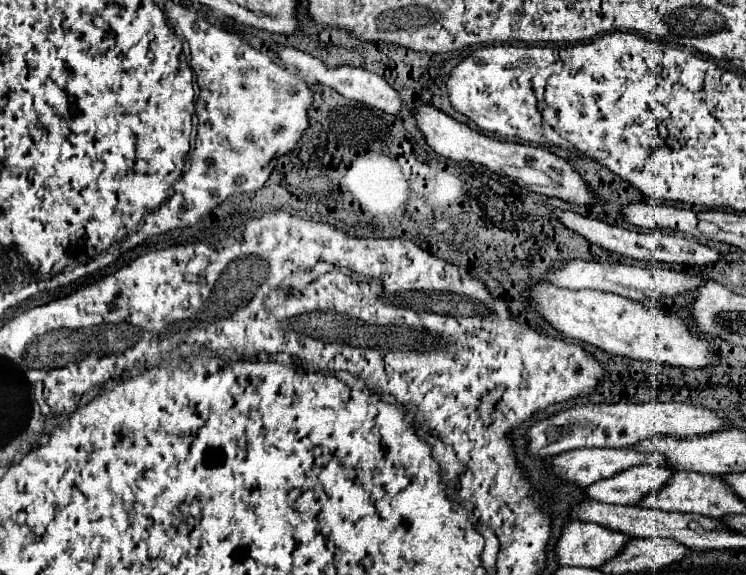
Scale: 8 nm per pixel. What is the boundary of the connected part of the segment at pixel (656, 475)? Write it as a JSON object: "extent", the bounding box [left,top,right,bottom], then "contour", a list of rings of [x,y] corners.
{"extent":[585,464,669,506],"contour":[[[641,464],[637,468],[627,468],[617,476],[593,482],[585,488],[585,494],[591,500],[601,500],[605,504],[635,506],[647,492],[661,490],[669,476],[669,468],[653,468],[653,464]]]}

